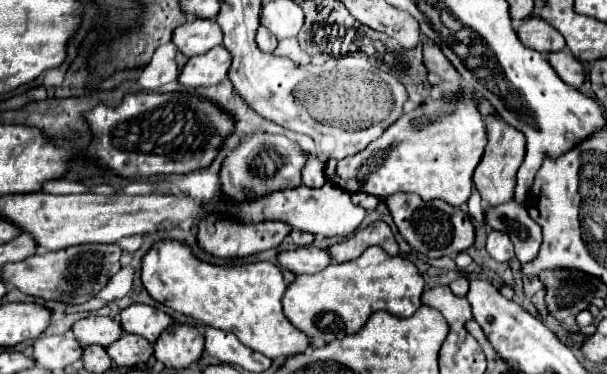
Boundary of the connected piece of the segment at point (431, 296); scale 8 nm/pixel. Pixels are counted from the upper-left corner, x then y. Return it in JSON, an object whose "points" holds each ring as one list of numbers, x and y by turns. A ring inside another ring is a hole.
{"points":[[438,285,432,289,426,289,422,295,422,303,440,311,444,319,448,321,450,329,464,329,466,319,472,319,470,303,466,299,454,297,448,285]]}

